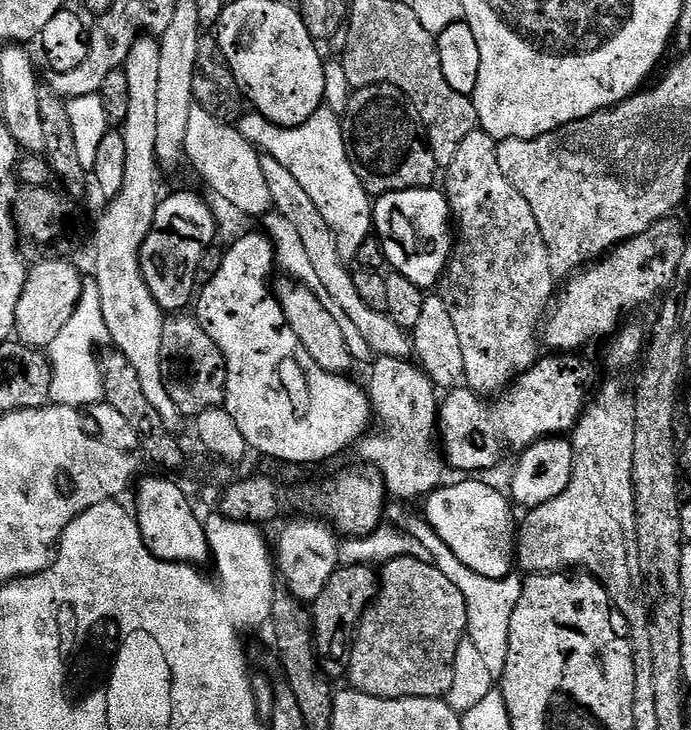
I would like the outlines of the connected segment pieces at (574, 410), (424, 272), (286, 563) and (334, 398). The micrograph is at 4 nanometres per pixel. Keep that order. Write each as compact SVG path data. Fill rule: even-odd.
M552 354L549 360L537 359L531 372L523 373L507 390L495 397L493 404L487 404L483 395L477 394L467 386L457 386L443 397L439 405L438 413L438 436L442 441L442 452L446 457L449 469L457 468L460 474L484 474L487 468L492 468L504 452L511 448L523 450L538 440L559 437L568 434L575 429L586 407L584 391L592 380L592 372L584 368L584 364L572 354Z
M431 187L384 193L375 201L373 217L389 267L420 289L433 289L443 279L454 247L451 212L443 191Z
M302 518L290 523L282 532L276 549L276 566L286 580L287 591L301 602L311 602L325 590L325 586L339 567L337 533L325 522L316 518Z
M257 232L233 242L232 249L221 258L208 285L199 289L194 316L224 355L228 373L222 407L237 422L249 449L253 453L265 452L270 459L285 460L288 464L320 464L348 447L349 451L369 431L368 423L373 423L374 409L365 389L363 392L354 381L348 380L352 378L347 375L322 370L301 346L298 334L294 334L284 317L279 299L273 289L272 292L268 289L268 275L274 271L272 242L268 236Z

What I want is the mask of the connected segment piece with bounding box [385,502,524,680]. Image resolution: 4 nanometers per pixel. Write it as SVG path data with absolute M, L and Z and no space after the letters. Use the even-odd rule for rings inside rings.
M392 502L385 507L385 519L394 527L407 533L421 542L432 554L433 564L454 584L458 586L467 604L469 641L480 651L480 655L486 663L492 678L501 679L506 668L506 657L509 653L509 624L513 617L514 607L517 606L524 589L523 577L517 573L512 573L505 579L490 579L484 575L475 574L468 566L458 560L446 542L442 542L436 531L428 524L419 513L408 512L403 503Z

